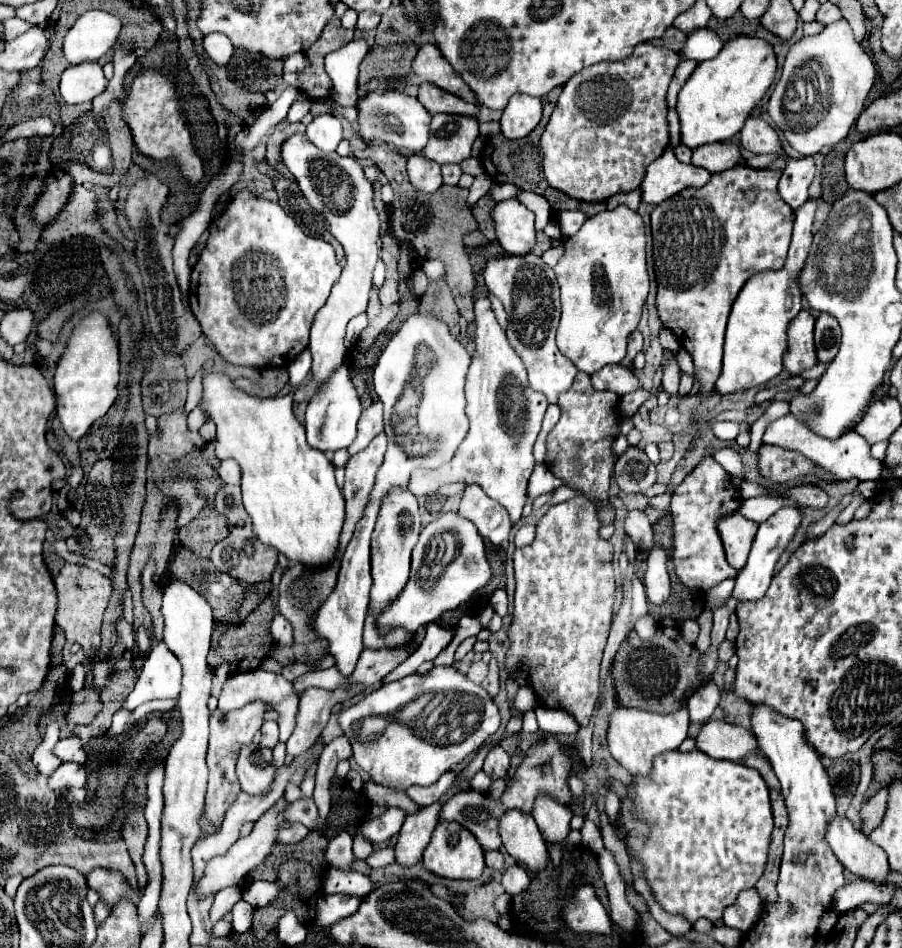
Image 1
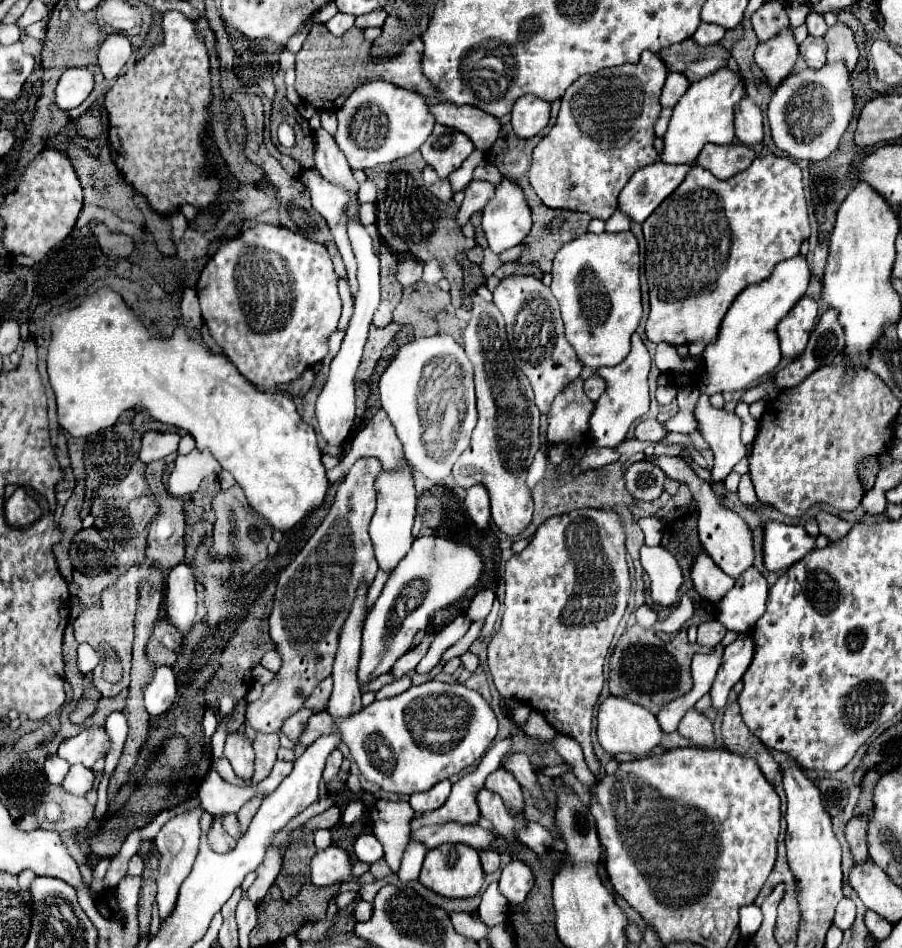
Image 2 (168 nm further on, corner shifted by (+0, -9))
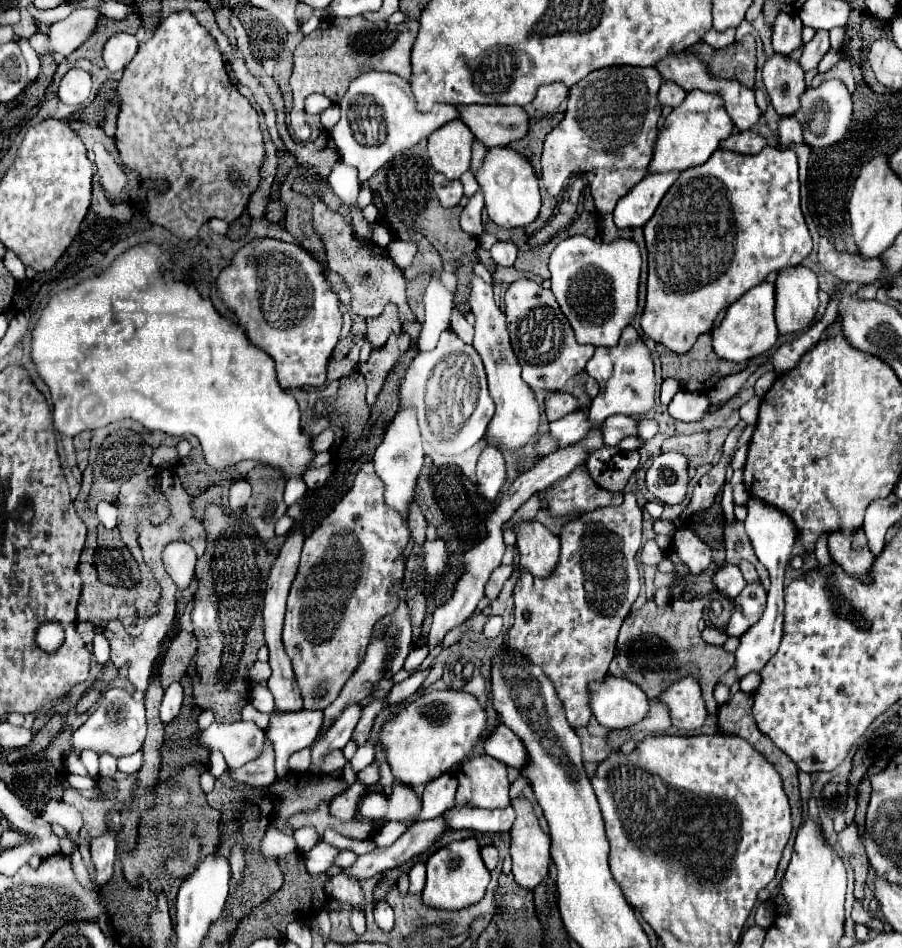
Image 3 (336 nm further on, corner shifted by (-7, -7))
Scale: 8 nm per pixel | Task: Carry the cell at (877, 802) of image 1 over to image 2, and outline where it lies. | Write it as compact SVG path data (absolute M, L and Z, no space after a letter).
M868 814L866 816L856 816L848 822L846 826L846 840L850 844L850 850L854 854L854 862L866 862L868 860L868 842L866 842L866 832L868 832Z

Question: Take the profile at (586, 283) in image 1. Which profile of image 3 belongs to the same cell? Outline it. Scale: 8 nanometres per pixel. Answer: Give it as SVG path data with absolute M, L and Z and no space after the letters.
M571 236L557 244L549 258L551 272L551 292L563 314L567 316L571 328L575 330L579 344L591 346L615 346L627 324L631 324L637 310L637 288L641 272L641 254L633 240L613 240L609 244L591 240L587 236Z

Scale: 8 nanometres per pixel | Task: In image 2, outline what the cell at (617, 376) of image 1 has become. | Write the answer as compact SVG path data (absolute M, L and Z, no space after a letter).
M592 376L592 378L584 380L584 392L594 402L604 394L604 386L606 386L604 384L604 378L600 378L600 376Z

